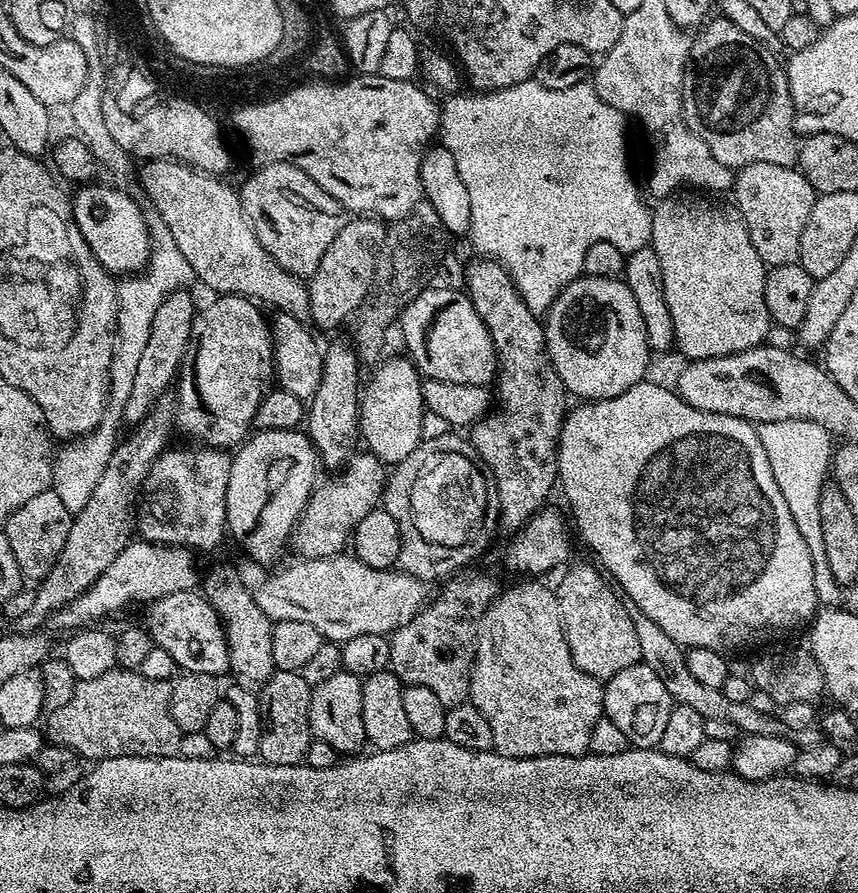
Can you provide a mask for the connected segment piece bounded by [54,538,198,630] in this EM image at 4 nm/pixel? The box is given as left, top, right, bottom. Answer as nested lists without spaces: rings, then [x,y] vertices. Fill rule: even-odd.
[[[143,538],[133,539],[84,593],[56,612],[54,621],[60,628],[76,630],[100,622],[96,620],[110,615],[131,600],[151,602],[166,594],[193,591],[197,587],[198,576],[196,580],[196,560],[192,556],[195,555],[191,548],[157,544]]]

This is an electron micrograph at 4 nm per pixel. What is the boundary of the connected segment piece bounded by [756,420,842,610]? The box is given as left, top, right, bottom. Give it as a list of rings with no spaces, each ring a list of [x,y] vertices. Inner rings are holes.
[[[809,420],[766,422],[756,428],[756,433],[762,444],[762,450],[766,452],[774,482],[778,484],[778,490],[782,492],[782,498],[793,518],[793,524],[797,527],[798,534],[804,539],[809,555],[812,556],[817,601],[829,609],[839,609],[842,588],[830,574],[830,566],[824,557],[822,514],[820,513],[820,494],[826,487],[826,477],[830,472],[833,437],[822,426]]]

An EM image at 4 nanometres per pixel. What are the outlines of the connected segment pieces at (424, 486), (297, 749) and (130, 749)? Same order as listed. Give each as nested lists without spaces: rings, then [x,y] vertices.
[[[459,453],[453,458],[447,457],[441,463],[437,463],[436,468],[432,468],[432,472],[428,472],[424,480],[420,480],[416,496],[412,496],[412,500],[416,500],[416,524],[420,524],[420,532],[424,532],[429,541],[440,540],[440,544],[464,544],[473,539],[472,531],[484,520],[488,500],[490,504],[490,484],[481,465],[471,455],[469,456]]]
[[[277,670],[268,679],[268,685],[262,690],[262,727],[260,729],[259,759],[265,764],[277,764],[278,766],[290,766],[303,761],[306,750],[314,738],[310,726],[310,702],[312,701],[313,685],[306,682],[306,678],[300,676],[299,671]]]
[[[111,668],[98,678],[76,681],[76,689],[62,710],[47,717],[46,736],[88,762],[115,756],[178,756],[180,727],[170,714],[172,685],[166,680],[146,678],[139,670]]]

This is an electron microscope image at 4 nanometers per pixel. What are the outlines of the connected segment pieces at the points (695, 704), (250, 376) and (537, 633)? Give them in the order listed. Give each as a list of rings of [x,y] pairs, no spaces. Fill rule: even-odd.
[[[629,603],[627,610],[634,622],[634,634],[638,634],[641,661],[646,666],[650,666],[650,670],[654,670],[654,674],[658,674],[662,686],[666,686],[666,694],[670,694],[670,698],[675,703],[691,706],[697,714],[702,714],[705,721],[710,718],[718,718],[722,722],[734,722],[737,733],[745,736],[783,737],[785,735],[784,724],[782,721],[776,720],[775,715],[758,714],[758,710],[754,710],[749,704],[730,702],[730,698],[726,698],[726,694],[721,689],[702,686],[702,682],[697,682],[690,674],[690,670],[686,670],[685,649],[672,640],[670,634],[666,634],[662,630],[662,626],[658,626],[658,622],[654,622],[654,618],[647,616],[637,604]]]
[[[220,294],[212,299],[216,300],[210,301],[204,309],[201,307],[193,318],[192,337],[190,341],[190,360],[192,358],[192,364],[189,364],[189,362],[185,363],[183,367],[179,369],[178,385],[180,384],[180,389],[176,388],[174,392],[176,398],[175,427],[179,429],[179,431],[181,428],[182,431],[189,432],[189,434],[196,439],[193,441],[203,442],[205,445],[221,450],[228,450],[231,449],[231,444],[233,444],[233,446],[239,445],[241,441],[249,435],[250,429],[253,427],[252,419],[254,418],[254,414],[258,410],[258,406],[262,402],[264,395],[273,387],[276,359],[272,356],[272,332],[269,321],[266,319],[266,316],[264,320],[263,314],[256,309],[259,307],[257,307],[251,299],[235,294]]]
[[[540,582],[528,583],[532,584],[520,584],[517,588],[502,593],[501,596],[499,593],[484,616],[480,635],[476,641],[476,662],[472,666],[470,703],[478,710],[482,710],[482,718],[486,718],[486,722],[490,722],[490,734],[494,734],[492,746],[501,756],[522,758],[523,760],[529,760],[535,756],[582,756],[588,752],[590,730],[594,730],[594,722],[598,722],[604,715],[604,684],[595,680],[590,674],[578,670],[578,666],[570,654],[570,646],[564,637],[564,623],[560,621],[555,591],[544,584],[536,584]]]

